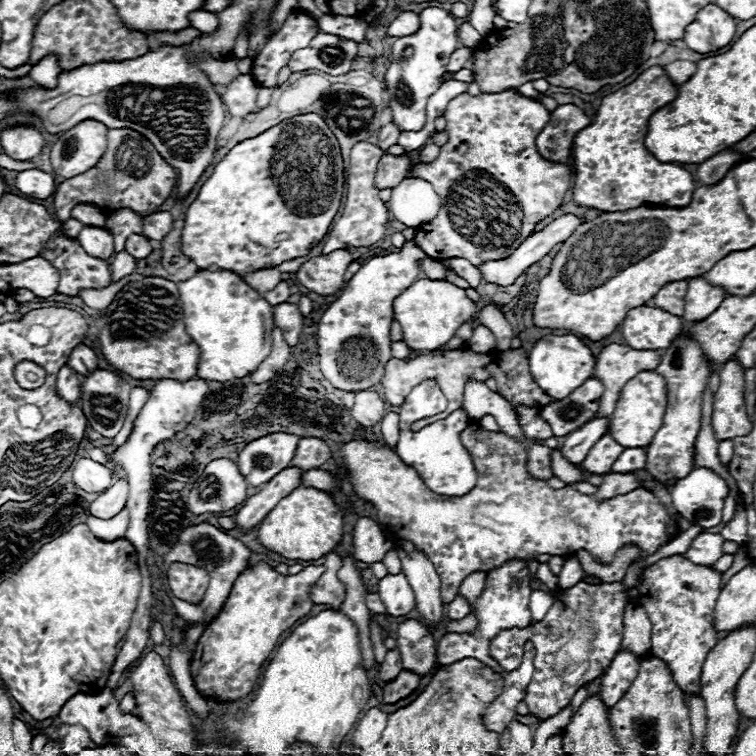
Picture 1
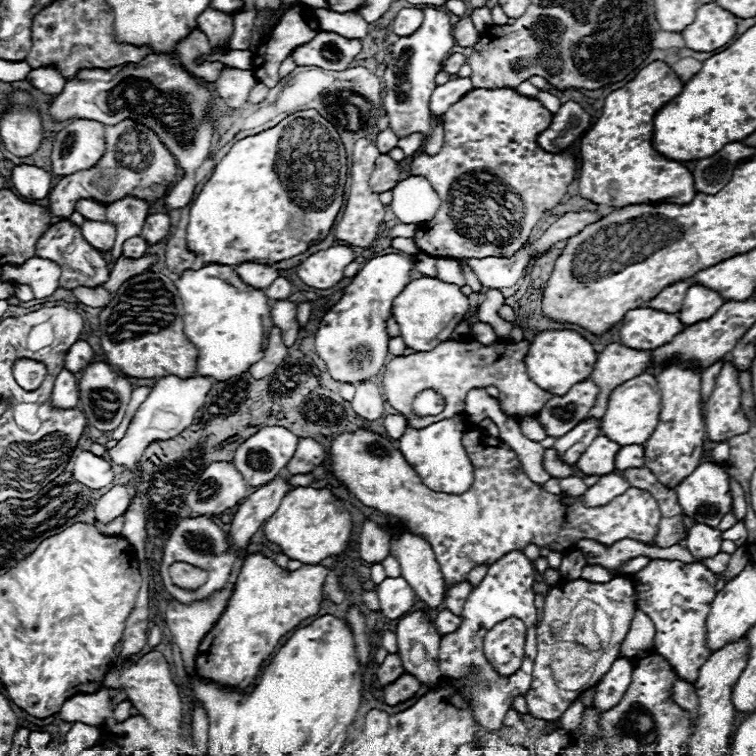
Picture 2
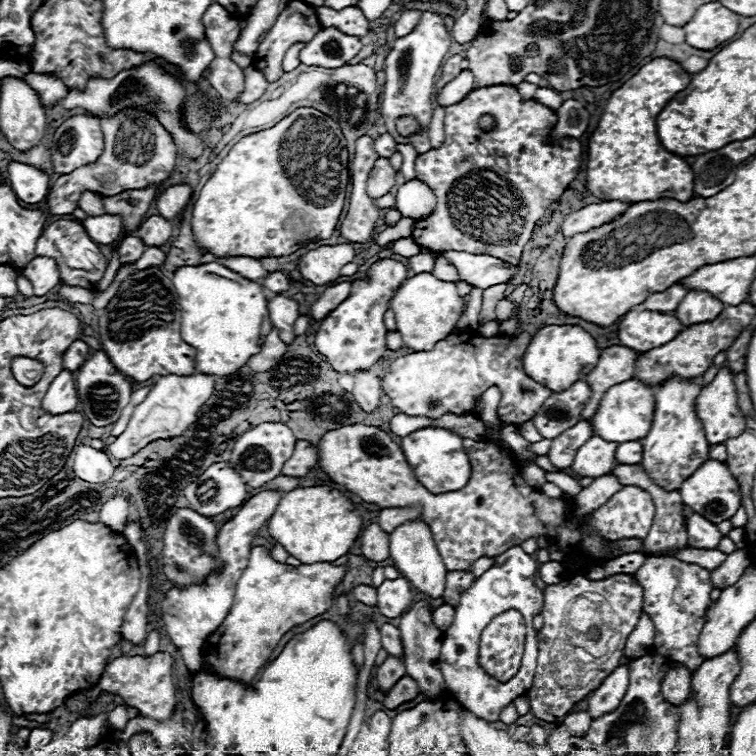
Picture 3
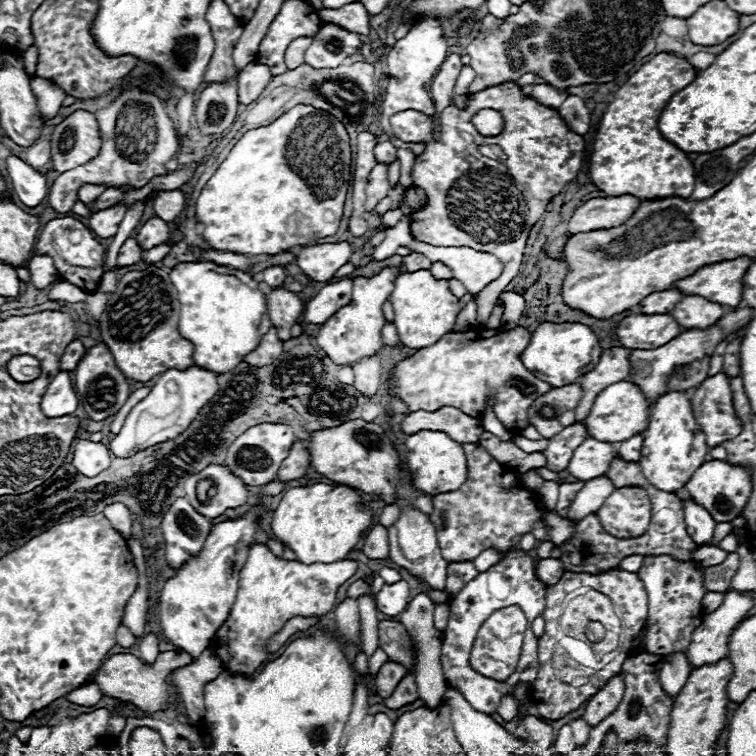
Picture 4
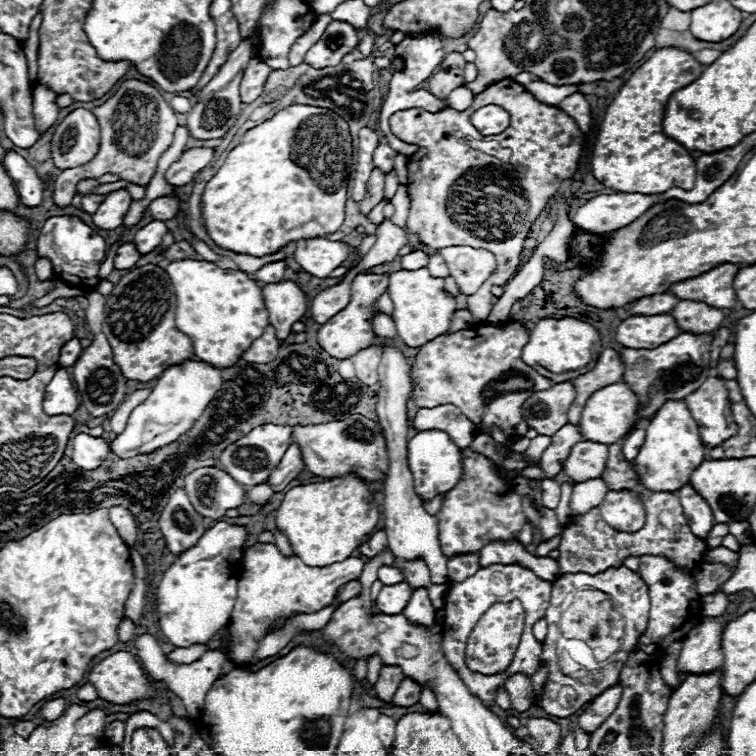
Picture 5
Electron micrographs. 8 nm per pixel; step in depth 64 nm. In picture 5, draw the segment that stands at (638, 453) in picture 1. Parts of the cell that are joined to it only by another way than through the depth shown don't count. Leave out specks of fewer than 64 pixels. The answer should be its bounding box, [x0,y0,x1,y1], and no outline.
[622,428,646,460]

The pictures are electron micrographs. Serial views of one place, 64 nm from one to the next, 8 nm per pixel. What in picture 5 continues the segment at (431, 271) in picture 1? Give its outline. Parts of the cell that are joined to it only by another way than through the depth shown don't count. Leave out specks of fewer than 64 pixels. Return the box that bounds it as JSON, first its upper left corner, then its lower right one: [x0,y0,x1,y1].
[400,250,428,268]

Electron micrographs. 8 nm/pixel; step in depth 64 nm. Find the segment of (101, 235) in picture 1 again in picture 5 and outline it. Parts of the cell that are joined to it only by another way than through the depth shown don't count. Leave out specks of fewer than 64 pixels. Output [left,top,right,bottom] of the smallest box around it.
[92,188,132,230]

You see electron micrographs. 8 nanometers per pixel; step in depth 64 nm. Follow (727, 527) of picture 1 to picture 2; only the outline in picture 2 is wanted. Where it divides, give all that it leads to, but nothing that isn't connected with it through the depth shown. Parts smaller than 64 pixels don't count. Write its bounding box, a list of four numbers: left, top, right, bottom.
[722,522,746,546]

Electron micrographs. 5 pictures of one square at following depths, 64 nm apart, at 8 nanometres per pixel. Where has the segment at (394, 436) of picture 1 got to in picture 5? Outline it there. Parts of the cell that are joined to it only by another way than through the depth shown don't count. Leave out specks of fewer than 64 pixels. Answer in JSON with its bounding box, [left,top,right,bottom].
[412,404,478,448]

